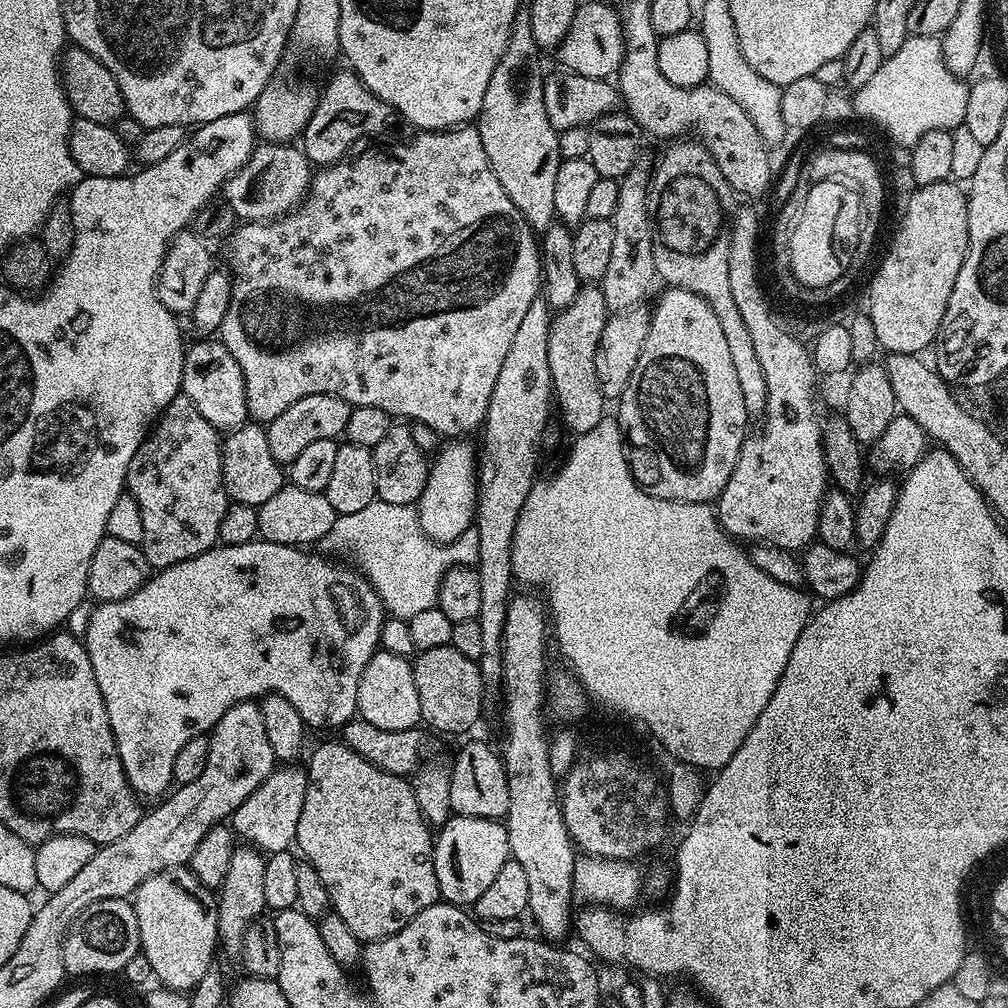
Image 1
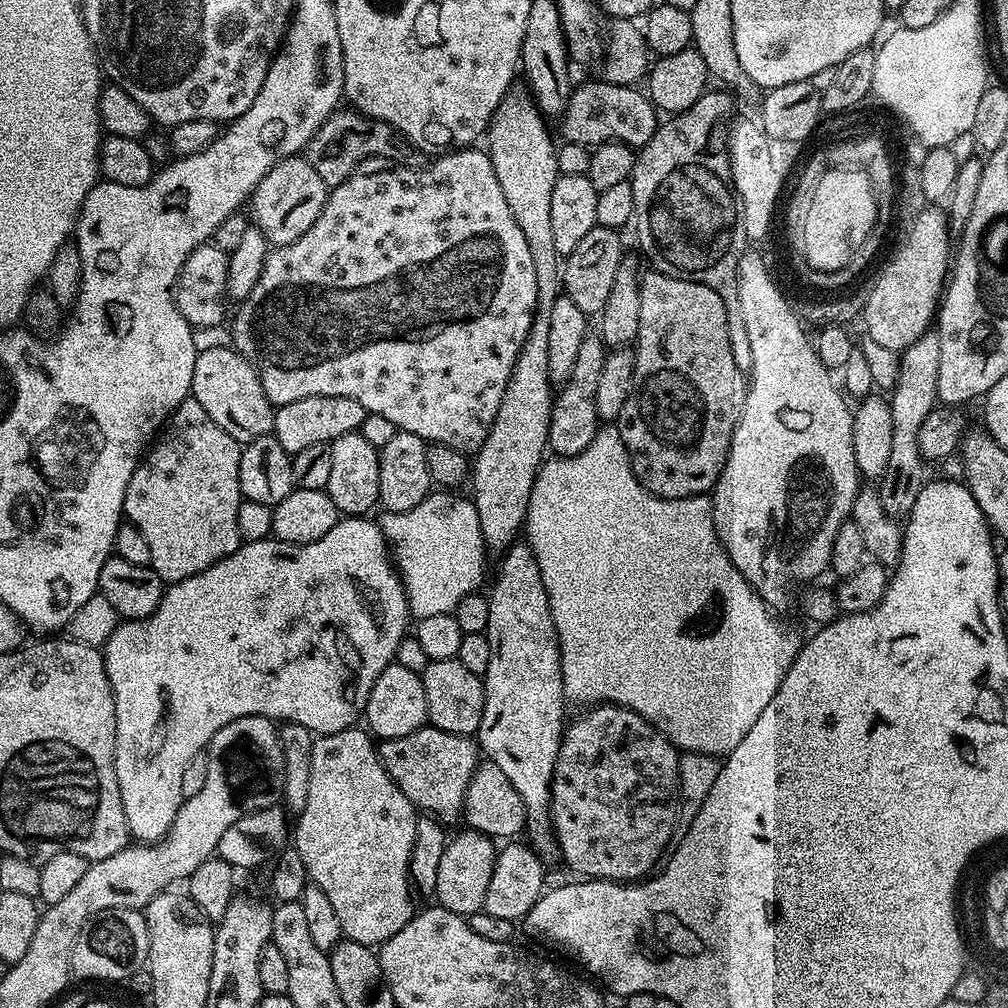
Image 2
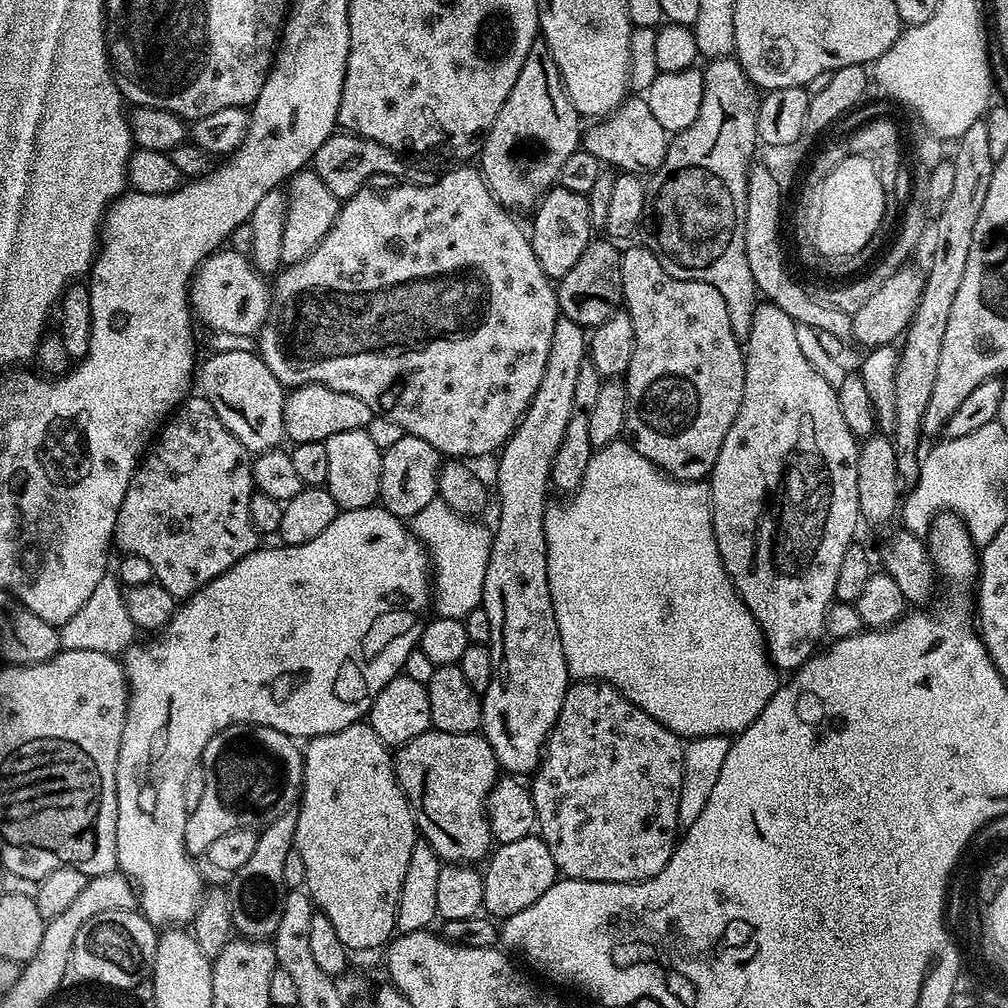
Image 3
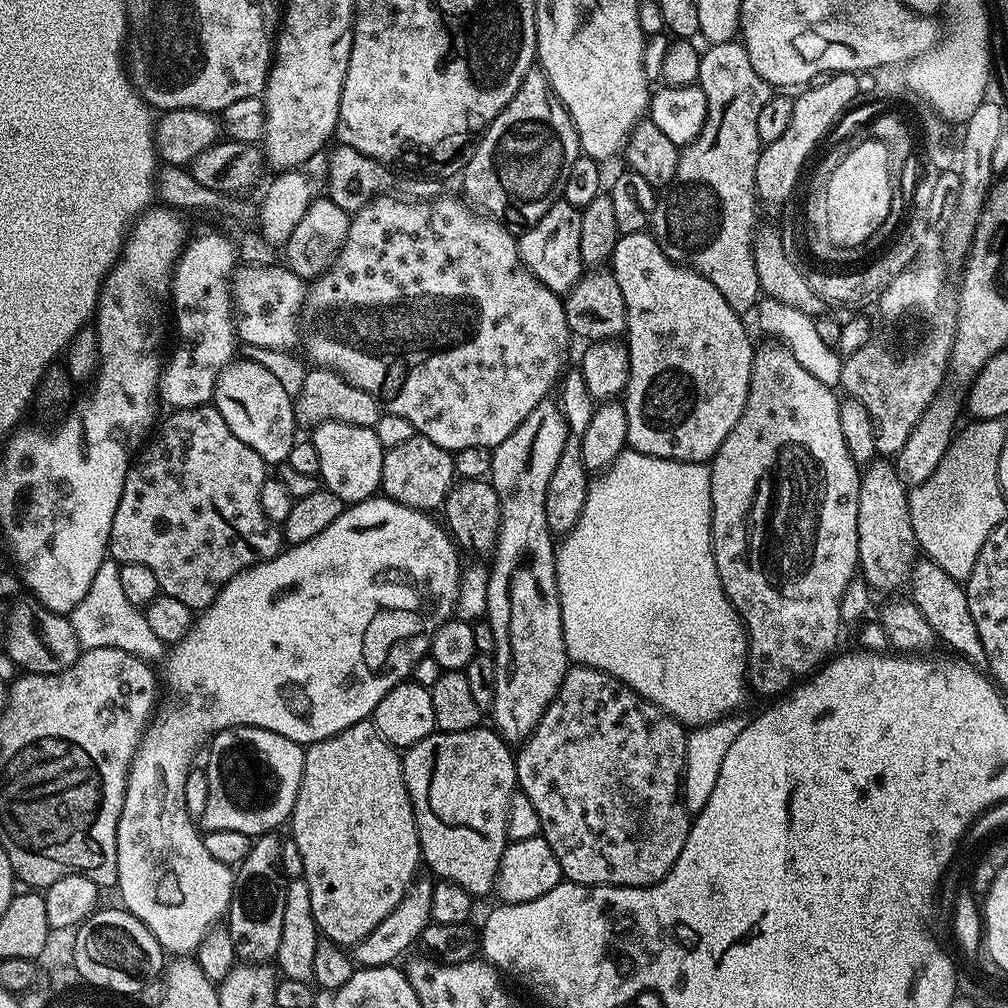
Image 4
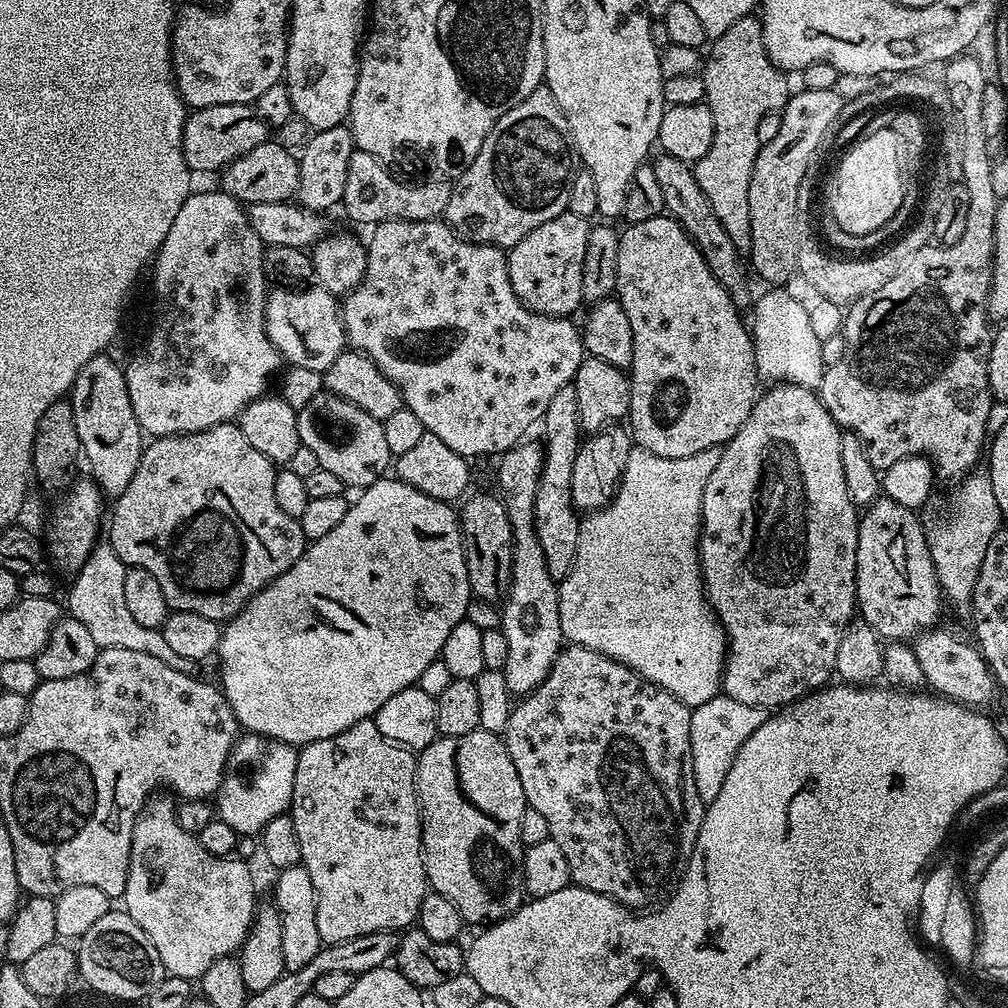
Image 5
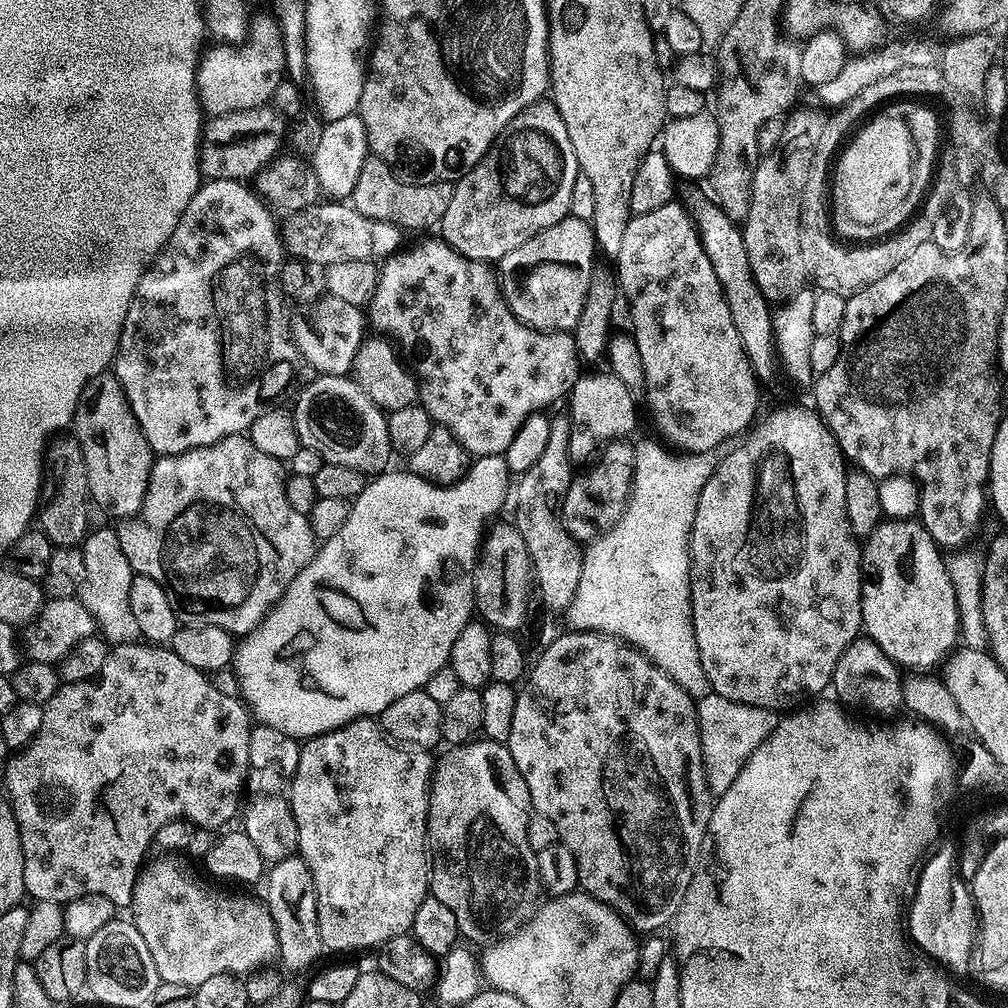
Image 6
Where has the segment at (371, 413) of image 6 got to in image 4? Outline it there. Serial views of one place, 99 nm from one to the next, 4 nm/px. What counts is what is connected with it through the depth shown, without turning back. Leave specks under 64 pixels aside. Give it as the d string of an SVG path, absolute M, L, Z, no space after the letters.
M322 420L311 429L311 432L312 445L314 450L318 450L319 478L323 487L330 489L334 494L338 494L338 498L342 498L345 505L369 500L371 496L377 495L381 491L382 462L386 450L382 446L382 442L378 442L378 434L375 428L354 426L338 420Z

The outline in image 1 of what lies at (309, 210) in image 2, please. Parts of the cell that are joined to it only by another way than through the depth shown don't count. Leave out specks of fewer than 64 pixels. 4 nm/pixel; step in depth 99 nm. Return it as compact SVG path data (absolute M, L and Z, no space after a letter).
M257 143L248 161L229 176L222 189L222 200L233 208L237 221L278 220L303 204L304 197L308 195L308 185L312 183L314 168L299 147L292 147L296 146L291 143Z

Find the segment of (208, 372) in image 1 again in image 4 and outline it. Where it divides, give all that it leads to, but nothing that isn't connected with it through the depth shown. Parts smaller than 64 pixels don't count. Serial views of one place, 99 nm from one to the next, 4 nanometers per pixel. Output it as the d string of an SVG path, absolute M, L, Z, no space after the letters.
M245 358L230 364L217 380L214 407L226 418L226 426L262 457L265 465L280 466L287 461L298 439L294 397L286 394L278 379L264 366Z

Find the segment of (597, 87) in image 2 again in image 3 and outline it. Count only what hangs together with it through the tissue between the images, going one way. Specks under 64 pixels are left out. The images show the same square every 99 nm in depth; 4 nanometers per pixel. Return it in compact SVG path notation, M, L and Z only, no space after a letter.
M629 95L614 111L583 129L583 151L594 154L605 165L613 164L620 172L651 174L663 162L670 133L658 123L647 99Z

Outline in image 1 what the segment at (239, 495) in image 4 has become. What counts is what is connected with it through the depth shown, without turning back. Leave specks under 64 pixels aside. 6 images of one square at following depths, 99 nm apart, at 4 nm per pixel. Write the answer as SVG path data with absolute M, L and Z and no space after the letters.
M181 394L166 406L130 458L126 492L142 510L142 547L149 569L169 568L217 547L222 514L230 503L222 478L221 451L221 433Z

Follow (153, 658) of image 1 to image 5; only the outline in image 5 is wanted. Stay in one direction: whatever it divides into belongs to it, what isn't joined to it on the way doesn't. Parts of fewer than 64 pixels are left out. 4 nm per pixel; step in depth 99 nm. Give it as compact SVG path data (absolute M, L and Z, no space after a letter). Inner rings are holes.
M395 478L378 479L357 496L360 497L349 503L346 518L342 518L342 522L338 522L338 526L334 526L330 534L311 541L305 547L302 558L298 558L298 562L294 562L290 570L283 572L277 580L270 581L261 592L254 593L244 609L223 625L218 649L218 684L236 715L237 725L249 733L266 736L269 740L280 740L284 744L303 746L342 734L342 730L375 717L386 698L394 698L398 690L413 687L422 670L426 670L430 662L439 660L440 651L442 646L446 646L446 637L450 635L450 630L454 630L458 622L465 620L468 605L473 602L474 597L467 578L464 537L461 535L457 509L451 503L430 498L422 494L422 490L414 490L414 486ZM160 794L149 799L135 819L122 908L142 926L150 942L154 942L165 973L196 982L214 961L232 956L244 943L258 907L256 884L252 881L251 870L242 861L210 854L193 833L182 830L176 820L176 804L167 798Z

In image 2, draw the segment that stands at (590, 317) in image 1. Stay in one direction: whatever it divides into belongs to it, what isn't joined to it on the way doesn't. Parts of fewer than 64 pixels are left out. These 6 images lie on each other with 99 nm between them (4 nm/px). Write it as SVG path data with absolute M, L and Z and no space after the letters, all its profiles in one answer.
M586 335L582 346L578 346L578 358L574 358L574 370L570 378L555 393L548 431L548 448L554 450L556 456L582 454L582 450L586 450L595 438L596 429L601 427L602 421L596 409L596 391L605 355L606 345L599 335Z

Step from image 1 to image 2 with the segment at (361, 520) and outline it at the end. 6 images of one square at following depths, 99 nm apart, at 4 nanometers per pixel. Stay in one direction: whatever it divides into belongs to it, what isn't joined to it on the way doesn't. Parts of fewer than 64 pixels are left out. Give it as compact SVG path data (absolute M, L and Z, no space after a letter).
M444 490L430 492L418 506L402 512L384 512L378 523L384 538L389 544L389 551L400 573L400 581L407 594L409 615L416 620L430 618L431 615L453 613L458 602L470 593L481 589L481 582L486 570L488 551L482 538L477 508L467 497L460 498L457 493Z

